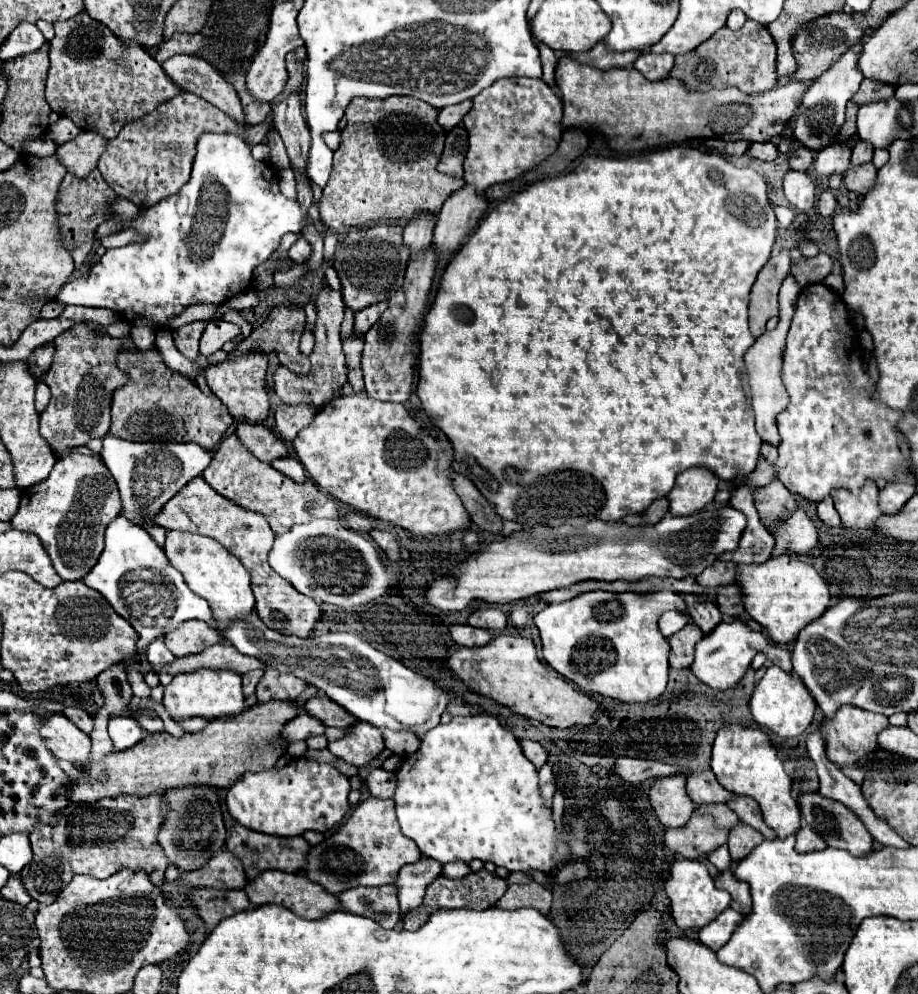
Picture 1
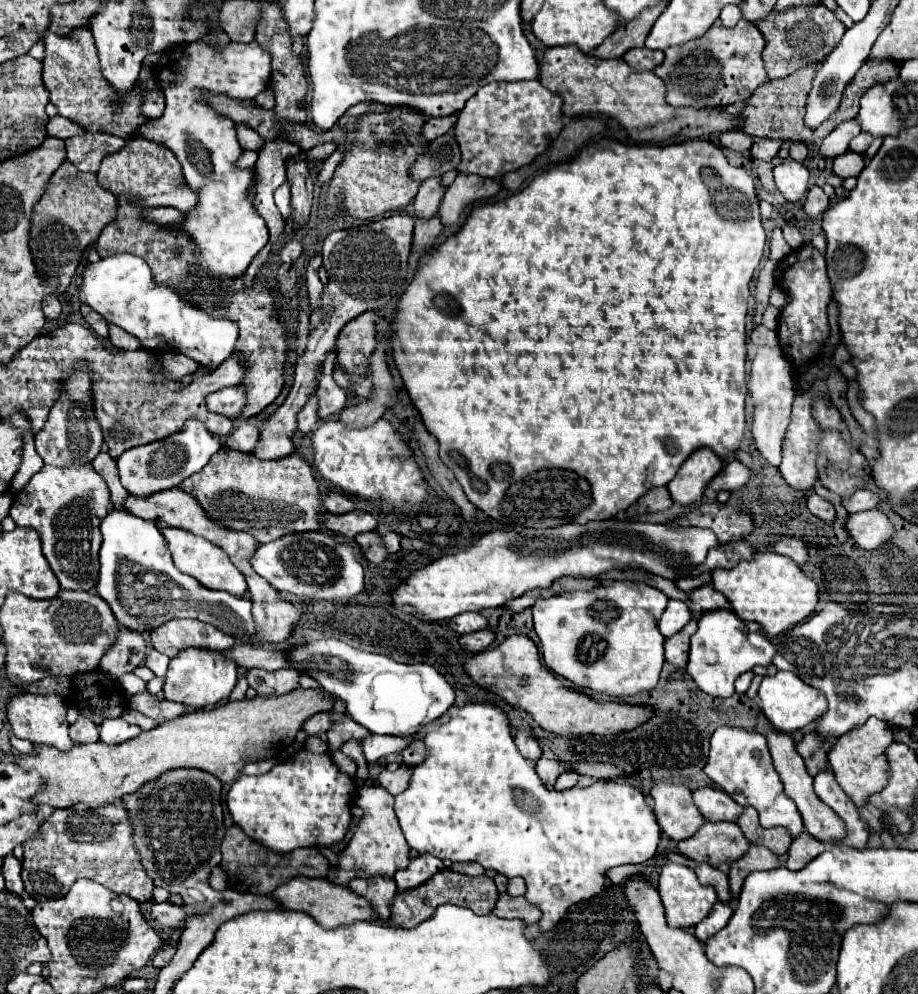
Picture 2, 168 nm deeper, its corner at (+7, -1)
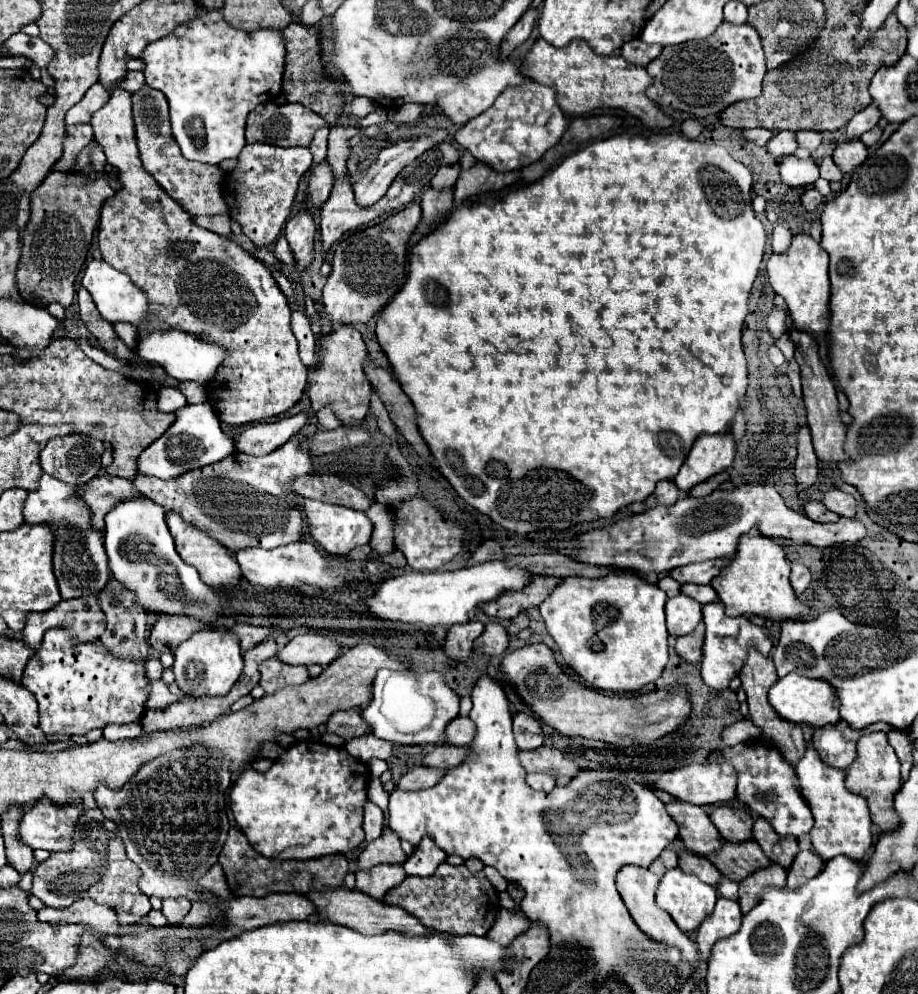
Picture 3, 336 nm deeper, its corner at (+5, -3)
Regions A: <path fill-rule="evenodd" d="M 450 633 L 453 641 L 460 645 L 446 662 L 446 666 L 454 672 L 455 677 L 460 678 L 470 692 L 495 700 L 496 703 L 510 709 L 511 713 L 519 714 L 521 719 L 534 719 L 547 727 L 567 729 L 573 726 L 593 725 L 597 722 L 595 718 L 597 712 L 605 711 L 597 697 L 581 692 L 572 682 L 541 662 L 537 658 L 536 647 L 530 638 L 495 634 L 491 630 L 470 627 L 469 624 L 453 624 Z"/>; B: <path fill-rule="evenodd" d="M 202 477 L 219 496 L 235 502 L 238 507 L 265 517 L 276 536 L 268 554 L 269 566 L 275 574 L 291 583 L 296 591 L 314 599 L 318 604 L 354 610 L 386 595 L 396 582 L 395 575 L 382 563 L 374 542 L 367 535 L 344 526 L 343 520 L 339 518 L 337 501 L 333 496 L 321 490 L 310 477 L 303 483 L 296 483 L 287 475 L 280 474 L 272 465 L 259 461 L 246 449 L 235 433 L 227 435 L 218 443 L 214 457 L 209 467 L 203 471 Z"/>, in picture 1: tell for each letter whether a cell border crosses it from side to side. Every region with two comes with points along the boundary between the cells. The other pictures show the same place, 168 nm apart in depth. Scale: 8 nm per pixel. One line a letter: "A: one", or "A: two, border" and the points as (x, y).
A: two, border (496, 634), (485, 645), (460, 646)
B: two, border (340, 519), (315, 518), (309, 522), (295, 524), (290, 529), (275, 535)

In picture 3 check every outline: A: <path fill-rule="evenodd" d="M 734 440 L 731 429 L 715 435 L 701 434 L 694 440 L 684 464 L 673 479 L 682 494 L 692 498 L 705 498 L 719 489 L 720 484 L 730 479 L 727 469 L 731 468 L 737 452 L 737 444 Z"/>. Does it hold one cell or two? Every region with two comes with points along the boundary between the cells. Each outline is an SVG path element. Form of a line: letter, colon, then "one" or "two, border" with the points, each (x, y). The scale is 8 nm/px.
A: two, border (726, 471), (714, 473), (704, 481), (700, 481), (686, 494)

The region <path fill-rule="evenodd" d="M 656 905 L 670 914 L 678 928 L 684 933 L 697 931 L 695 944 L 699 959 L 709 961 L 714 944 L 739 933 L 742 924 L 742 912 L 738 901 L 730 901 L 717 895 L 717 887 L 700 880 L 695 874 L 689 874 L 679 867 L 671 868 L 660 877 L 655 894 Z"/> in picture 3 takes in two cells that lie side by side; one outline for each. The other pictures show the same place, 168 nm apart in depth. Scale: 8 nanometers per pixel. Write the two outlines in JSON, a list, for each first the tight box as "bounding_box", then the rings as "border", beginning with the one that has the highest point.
[{"bounding_box":[655,867,718,933],"border":[[[679,867],[671,868],[660,877],[660,883],[655,894],[656,905],[670,914],[678,928],[684,933],[697,931],[702,921],[714,910],[718,901],[717,887],[712,887],[700,880],[695,874],[689,874]]]},{"bounding_box":[695,897,742,961],"border":[[[718,897],[712,913],[697,928],[695,944],[697,944],[699,959],[709,961],[714,944],[718,940],[739,933],[742,918],[738,901]]]}]

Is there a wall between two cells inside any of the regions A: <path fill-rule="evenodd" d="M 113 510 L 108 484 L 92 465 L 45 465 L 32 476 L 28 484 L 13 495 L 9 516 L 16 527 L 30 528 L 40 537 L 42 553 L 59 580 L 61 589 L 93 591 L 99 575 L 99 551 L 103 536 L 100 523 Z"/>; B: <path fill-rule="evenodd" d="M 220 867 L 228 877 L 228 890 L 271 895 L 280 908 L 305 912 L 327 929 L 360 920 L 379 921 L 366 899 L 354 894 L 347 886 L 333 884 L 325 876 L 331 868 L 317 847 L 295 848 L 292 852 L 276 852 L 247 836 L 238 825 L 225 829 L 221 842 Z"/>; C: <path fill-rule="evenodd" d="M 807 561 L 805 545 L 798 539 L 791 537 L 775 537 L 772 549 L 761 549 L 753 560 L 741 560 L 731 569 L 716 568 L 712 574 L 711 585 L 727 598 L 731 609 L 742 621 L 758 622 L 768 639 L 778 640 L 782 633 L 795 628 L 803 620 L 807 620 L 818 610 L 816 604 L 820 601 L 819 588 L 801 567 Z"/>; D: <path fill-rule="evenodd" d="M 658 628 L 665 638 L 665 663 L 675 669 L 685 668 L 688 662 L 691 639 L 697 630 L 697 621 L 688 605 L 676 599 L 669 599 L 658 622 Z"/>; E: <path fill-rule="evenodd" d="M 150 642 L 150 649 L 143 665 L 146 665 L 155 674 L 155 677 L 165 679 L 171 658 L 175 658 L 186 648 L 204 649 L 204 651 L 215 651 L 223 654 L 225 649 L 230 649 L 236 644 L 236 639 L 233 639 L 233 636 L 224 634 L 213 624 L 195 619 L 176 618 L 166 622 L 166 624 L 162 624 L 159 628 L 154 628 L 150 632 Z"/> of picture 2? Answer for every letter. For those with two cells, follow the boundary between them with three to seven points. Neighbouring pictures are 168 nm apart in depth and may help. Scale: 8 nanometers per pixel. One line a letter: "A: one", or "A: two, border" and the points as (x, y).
A: one
B: two, border (324, 877), (296, 875), (281, 883), (271, 894)
C: two, border (771, 550), (786, 555), (800, 567)
D: two, border (693, 618), (685, 626), (665, 639)
E: two, border (150, 647), (153, 646), (170, 658)

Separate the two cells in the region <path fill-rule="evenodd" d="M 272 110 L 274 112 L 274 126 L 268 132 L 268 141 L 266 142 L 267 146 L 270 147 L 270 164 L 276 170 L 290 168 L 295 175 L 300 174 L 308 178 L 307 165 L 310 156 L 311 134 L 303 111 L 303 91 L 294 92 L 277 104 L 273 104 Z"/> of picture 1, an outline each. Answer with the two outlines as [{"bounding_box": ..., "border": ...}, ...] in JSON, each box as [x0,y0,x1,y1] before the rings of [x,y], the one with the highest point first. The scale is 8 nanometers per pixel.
[{"bounding_box":[272,91,311,178],"border":[[[303,91],[294,92],[272,105],[273,129],[285,144],[290,169],[294,174],[308,178],[307,165],[310,156],[311,134],[303,111]]]},{"bounding_box":[266,129,290,170],"border":[[[271,129],[270,132],[268,132],[268,141],[266,144],[270,147],[270,164],[272,164],[276,170],[290,168],[290,161],[287,156],[285,144],[283,144],[283,140],[276,130]]]}]

